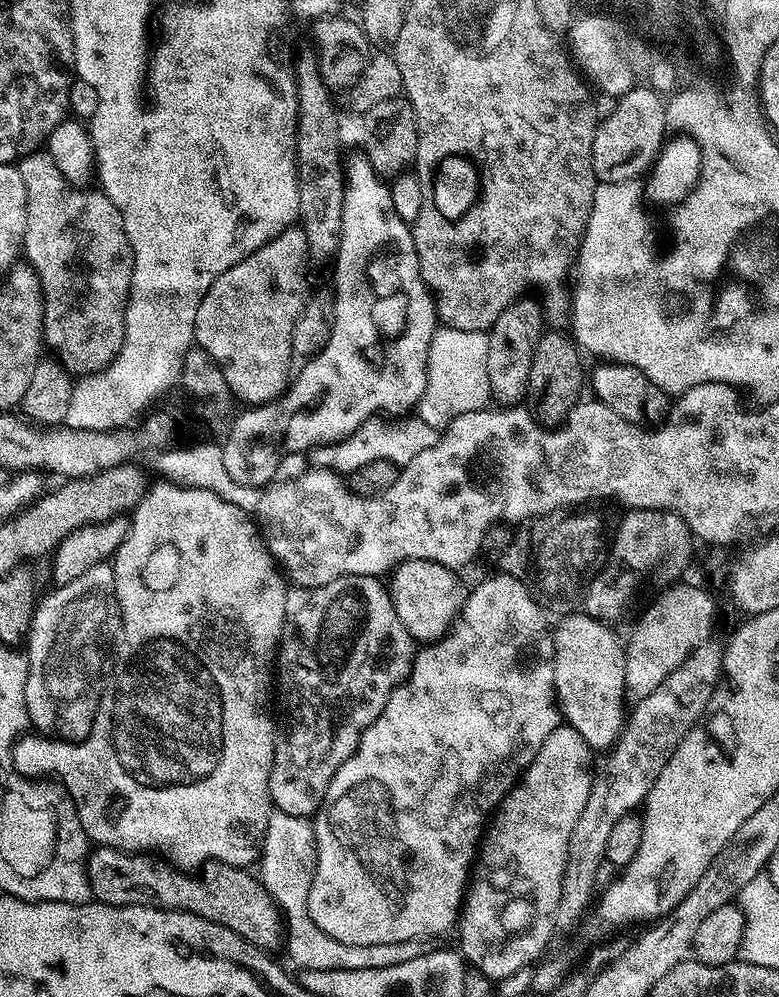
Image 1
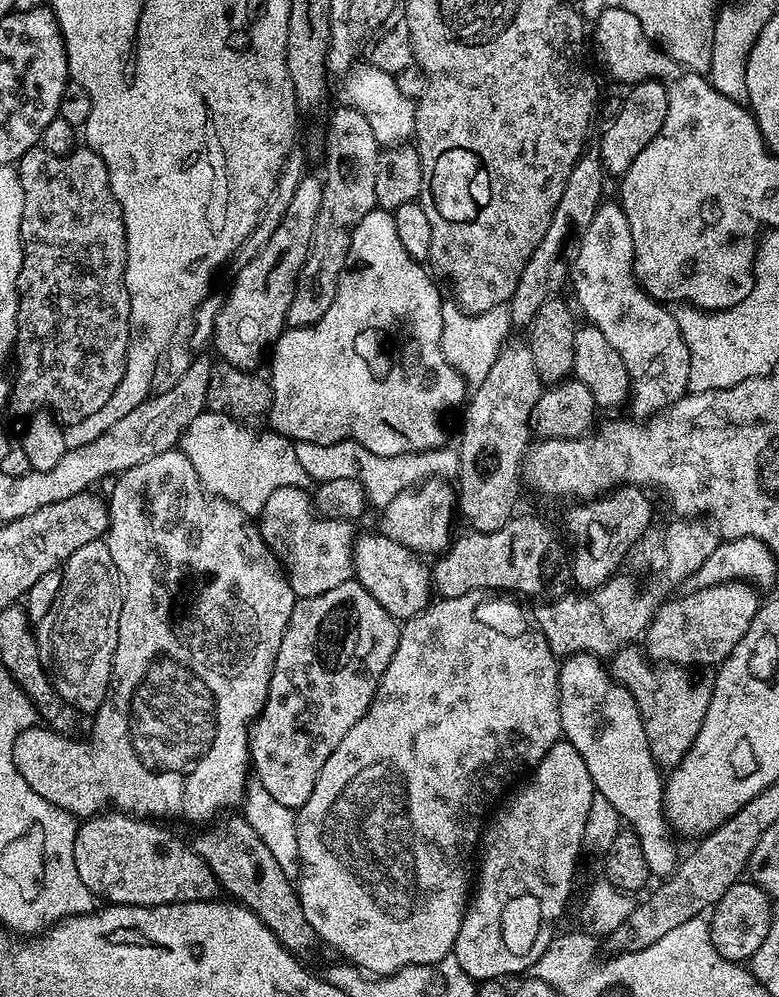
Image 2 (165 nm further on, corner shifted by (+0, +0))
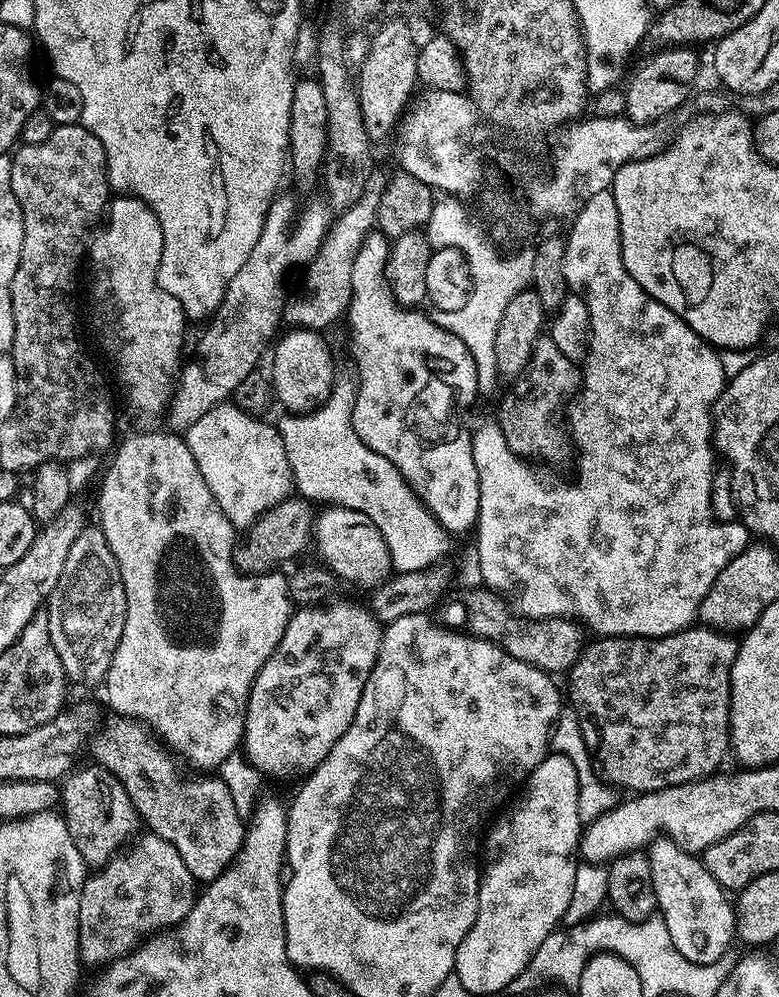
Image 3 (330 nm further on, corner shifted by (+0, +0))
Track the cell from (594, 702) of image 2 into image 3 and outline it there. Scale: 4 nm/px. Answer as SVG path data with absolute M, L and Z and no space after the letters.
M663 834L657 835L654 840L648 845L646 849L646 855L650 862L650 875L654 877L654 894L656 895L656 906L658 909L658 915L664 920L666 928L670 932L670 938L674 942L674 946L678 950L678 954L682 954L682 958L690 958L690 962L698 962L699 964L712 964L721 956L725 955L729 951L728 947L731 946L732 940L737 939L736 935L736 910L733 901L730 899L729 893L725 889L721 888L719 882L710 874L710 870L706 870L703 859L699 855L682 850L682 846L678 846L669 836Z

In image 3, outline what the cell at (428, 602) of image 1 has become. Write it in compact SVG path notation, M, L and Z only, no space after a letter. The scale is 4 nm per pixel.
M328 506L323 511L316 519L314 545L320 551L321 558L329 564L324 563L333 577L341 576L348 584L375 590L393 575L390 550L366 514L339 506Z

